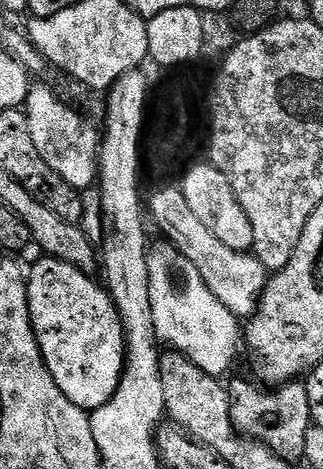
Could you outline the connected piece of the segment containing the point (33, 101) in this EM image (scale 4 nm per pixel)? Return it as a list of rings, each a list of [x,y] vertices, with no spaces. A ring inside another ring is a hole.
[[[32,85],[25,109],[37,152],[41,152],[45,164],[49,164],[49,168],[53,168],[53,172],[74,190],[82,192],[94,187],[100,171],[100,131],[95,131],[69,103],[62,102],[47,86]]]

